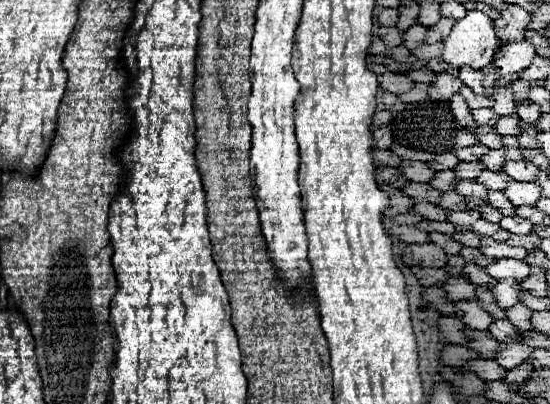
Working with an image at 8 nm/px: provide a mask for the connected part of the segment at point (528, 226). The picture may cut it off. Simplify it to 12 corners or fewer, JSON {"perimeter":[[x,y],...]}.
{"perimeter":[[504,217],[500,227],[526,235],[532,233],[534,223],[524,217]]}

